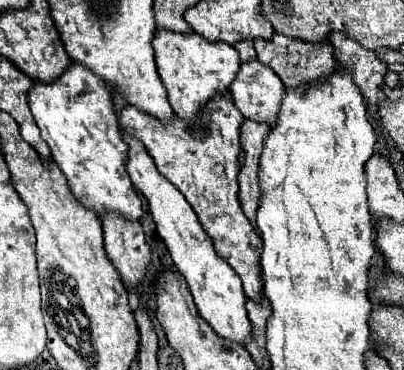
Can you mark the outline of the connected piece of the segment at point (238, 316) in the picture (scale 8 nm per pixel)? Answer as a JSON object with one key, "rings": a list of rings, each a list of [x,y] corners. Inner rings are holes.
{"rings":[[[123,132],[123,140],[127,140],[127,144],[129,144],[127,172],[129,172],[135,188],[139,192],[143,192],[145,198],[149,200],[149,210],[157,224],[157,232],[159,232],[161,240],[165,242],[177,270],[187,280],[187,286],[193,294],[193,300],[195,300],[195,306],[197,306],[201,318],[205,318],[221,338],[245,346],[251,340],[251,320],[249,320],[247,308],[245,308],[247,296],[243,292],[241,278],[215,252],[215,246],[213,246],[211,238],[203,232],[203,226],[199,224],[197,214],[193,212],[191,204],[165,176],[161,176],[157,172],[157,166],[151,160],[151,156],[147,154],[147,150],[143,148],[143,144],[125,132]]]}

